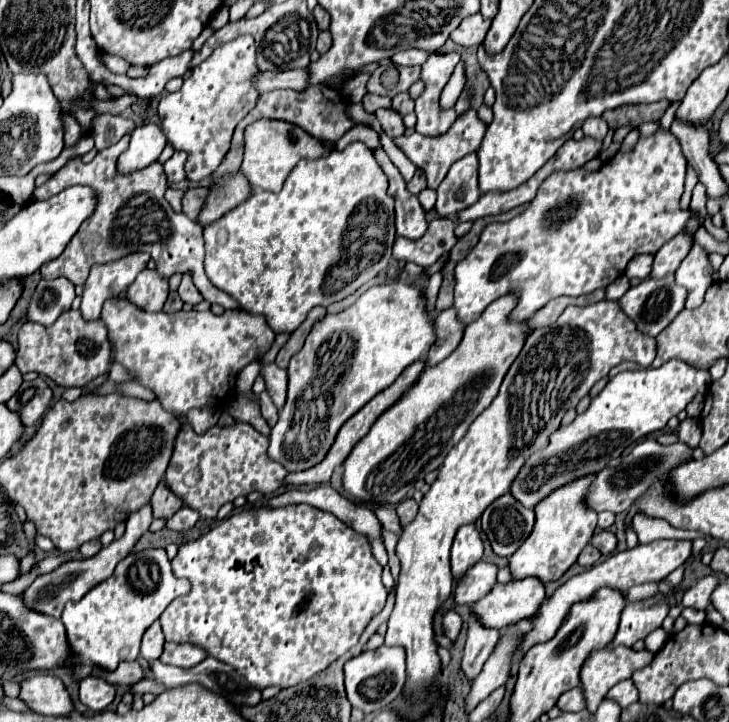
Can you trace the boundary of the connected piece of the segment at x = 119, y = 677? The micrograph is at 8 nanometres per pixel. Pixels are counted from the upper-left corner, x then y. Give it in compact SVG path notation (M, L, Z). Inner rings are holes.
M135 660L135 662L121 662L115 672L103 672L103 670L101 670L101 672L93 672L93 674L105 678L105 680L111 682L111 684L125 684L125 686L131 686L131 684L141 682L141 680L149 674L149 668L143 670L143 666Z

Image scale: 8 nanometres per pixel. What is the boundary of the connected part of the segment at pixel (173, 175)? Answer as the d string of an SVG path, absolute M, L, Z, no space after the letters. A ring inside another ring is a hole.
M175 152L175 154L163 164L163 170L165 170L165 174L167 174L167 184L169 184L169 186L185 180L185 172L183 172L185 160L187 160L187 154Z

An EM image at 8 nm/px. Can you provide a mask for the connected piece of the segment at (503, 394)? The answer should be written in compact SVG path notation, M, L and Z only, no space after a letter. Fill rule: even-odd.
M601 300L585 308L569 306L561 314L561 318L557 318L551 326L537 328L527 336L527 342L521 354L517 356L517 360L511 364L499 394L495 396L491 406L475 418L465 438L449 450L443 466L439 468L437 480L431 484L431 490L419 502L419 514L401 532L395 548L397 558L401 560L401 574L397 580L397 602L389 618L385 644L405 648L407 652L405 692L411 694L415 700L427 698L425 690L435 680L441 668L439 656L437 656L437 644L433 640L433 614L451 596L453 578L449 568L449 550L457 528L463 524L475 522L493 500L509 492L509 486L515 480L515 474L521 470L529 454L547 444L549 434L559 428L567 408L575 408L577 402L595 386L595 382L607 376L613 366L617 366L623 360L633 360L639 366L647 368L651 366L655 354L657 354L655 338L647 336L647 346L645 346L643 332L639 332L635 322L631 322L631 318L623 314L619 302L611 302L611 300Z

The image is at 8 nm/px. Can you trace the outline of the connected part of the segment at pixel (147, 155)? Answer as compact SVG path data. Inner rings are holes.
M153 122L143 124L143 126L135 128L135 132L131 134L131 144L121 154L117 168L123 174L145 168L145 166L153 164L159 158L165 144L167 144L167 138L165 138L165 134L161 132L161 128L157 124L153 124Z

